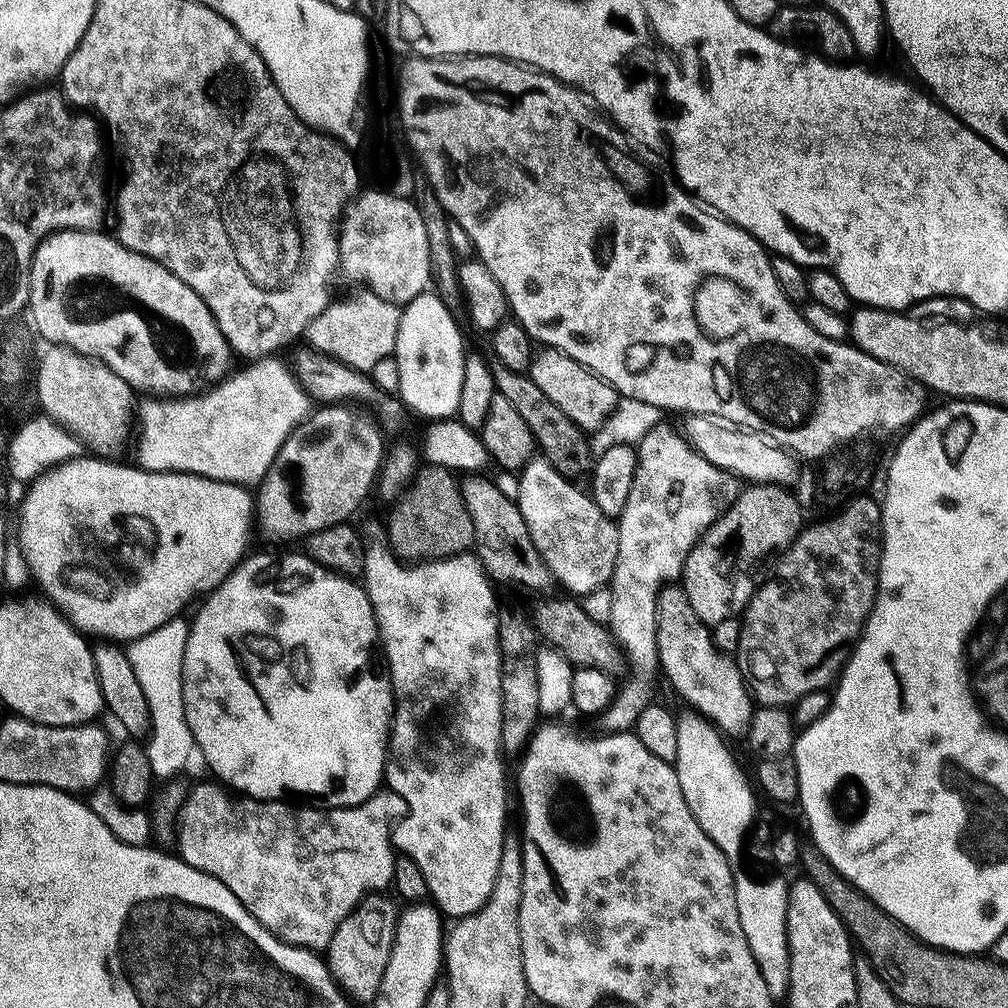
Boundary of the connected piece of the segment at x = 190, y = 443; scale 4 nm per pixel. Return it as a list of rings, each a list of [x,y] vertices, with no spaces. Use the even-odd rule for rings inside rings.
[[[269,358],[253,363],[251,366],[248,366],[245,372],[238,373],[239,371],[237,371],[235,374],[229,375],[227,379],[215,385],[211,390],[208,390],[205,396],[200,396],[197,400],[188,400],[192,398],[145,399],[143,401],[145,404],[141,408],[139,405],[138,408],[138,436],[140,432],[139,467],[146,472],[182,472],[189,476],[201,476],[207,480],[217,480],[223,484],[238,484],[241,486],[259,486],[263,484],[264,479],[268,477],[269,470],[274,466],[282,446],[286,446],[290,434],[294,434],[294,430],[298,426],[302,426],[314,411],[312,397],[308,395],[303,385],[300,384],[300,379],[296,376],[295,371],[285,361],[284,364],[280,361],[280,358]]]

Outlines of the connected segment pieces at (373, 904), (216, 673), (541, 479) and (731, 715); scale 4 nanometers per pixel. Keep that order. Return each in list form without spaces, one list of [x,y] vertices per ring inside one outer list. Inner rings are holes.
[[[373,894],[362,903],[338,926],[332,944],[326,953],[326,963],[337,984],[345,993],[380,991],[382,974],[386,974],[386,966],[390,962],[390,954],[394,950],[396,937],[396,921],[398,908],[388,901],[384,894]]]
[[[300,554],[300,556],[284,556],[284,557],[282,557],[282,558],[281,558],[281,560],[276,560],[276,561],[274,561],[274,562],[273,562],[273,564],[272,564],[272,565],[270,565],[270,566],[269,566],[269,568],[264,568],[264,569],[262,569],[262,570],[261,570],[261,572],[260,572],[260,564],[259,564],[259,562],[258,562],[258,561],[256,561],[256,560],[252,560],[252,559],[253,559],[253,558],[248,558],[248,559],[245,559],[245,560],[244,560],[244,561],[243,561],[243,563],[241,563],[241,565],[240,565],[240,567],[239,567],[239,568],[237,568],[237,569],[236,569],[236,571],[235,571],[235,572],[233,572],[233,573],[232,573],[232,575],[231,575],[231,576],[229,576],[229,578],[228,578],[228,581],[227,581],[227,582],[226,582],[226,583],[224,583],[224,585],[222,585],[222,587],[221,587],[221,588],[217,588],[217,589],[216,589],[216,591],[215,591],[215,592],[213,592],[213,593],[211,593],[211,595],[209,595],[209,596],[208,596],[208,597],[207,597],[207,599],[205,599],[205,600],[204,600],[204,601],[203,601],[203,604],[204,604],[204,603],[205,603],[205,604],[204,604],[204,609],[202,609],[202,610],[201,610],[201,612],[200,612],[200,613],[198,613],[198,614],[197,614],[197,616],[196,616],[196,621],[195,621],[195,620],[194,620],[194,619],[193,619],[193,620],[192,620],[192,621],[191,621],[191,624],[190,624],[190,631],[189,631],[189,634],[188,634],[188,645],[187,645],[187,646],[186,646],[186,658],[185,658],[185,659],[184,659],[184,705],[185,705],[185,706],[186,706],[186,722],[187,722],[187,723],[188,723],[188,725],[189,725],[189,726],[190,726],[190,730],[191,730],[191,731],[192,731],[192,737],[194,737],[194,739],[195,739],[195,740],[196,740],[196,748],[197,748],[197,749],[199,749],[199,751],[201,751],[201,750],[202,750],[202,751],[204,751],[204,760],[205,760],[205,762],[206,762],[206,763],[208,763],[208,768],[209,768],[209,770],[210,770],[210,771],[212,771],[212,772],[213,772],[213,774],[214,774],[214,775],[216,775],[216,776],[217,776],[217,777],[216,777],[216,776],[213,776],[213,777],[215,777],[215,779],[216,779],[216,780],[217,780],[217,781],[219,781],[219,783],[220,783],[220,784],[221,784],[221,785],[224,785],[224,786],[227,786],[227,787],[228,787],[228,788],[229,788],[229,789],[231,789],[231,791],[232,791],[232,792],[233,792],[233,793],[236,793],[236,794],[239,794],[239,795],[242,795],[242,796],[248,796],[248,797],[250,797],[250,798],[251,798],[251,799],[252,799],[252,800],[267,800],[267,801],[269,801],[269,802],[280,802],[280,801],[283,801],[283,800],[284,800],[284,799],[285,799],[285,798],[292,798],[292,797],[288,797],[288,796],[313,796],[313,798],[314,798],[314,799],[316,799],[316,800],[313,800],[313,801],[315,801],[315,803],[316,803],[316,804],[317,804],[317,805],[320,805],[320,806],[323,806],[323,807],[324,807],[324,808],[325,808],[325,809],[328,809],[328,810],[331,810],[331,809],[334,809],[334,808],[357,808],[357,807],[358,807],[358,806],[362,806],[362,805],[363,805],[363,804],[365,804],[365,802],[367,802],[367,800],[369,800],[369,798],[370,798],[370,797],[371,797],[371,796],[375,796],[375,795],[376,795],[376,793],[377,793],[377,792],[379,792],[379,791],[381,791],[381,788],[382,788],[382,785],[383,785],[383,784],[384,784],[384,783],[385,783],[385,780],[386,780],[386,769],[387,769],[387,766],[388,766],[388,745],[389,745],[389,743],[390,743],[390,741],[391,741],[391,739],[392,739],[392,717],[393,717],[393,716],[395,716],[395,714],[396,714],[396,695],[394,695],[394,693],[393,693],[393,692],[392,692],[392,685],[391,685],[391,683],[390,683],[390,676],[389,676],[389,673],[388,673],[388,672],[387,672],[387,671],[385,671],[385,669],[384,669],[384,668],[383,668],[383,667],[382,667],[382,664],[381,664],[381,661],[380,661],[380,664],[379,664],[379,662],[378,662],[378,661],[376,661],[376,652],[377,652],[377,656],[378,656],[378,649],[379,649],[379,648],[380,648],[380,647],[381,647],[381,644],[382,644],[382,641],[381,641],[381,639],[380,639],[380,627],[379,627],[379,626],[378,626],[378,622],[377,622],[377,621],[376,621],[376,611],[375,611],[375,610],[374,610],[374,606],[373,606],[373,605],[372,605],[372,603],[371,603],[371,602],[370,602],[370,598],[369,598],[369,597],[368,597],[368,594],[367,594],[367,591],[365,591],[365,589],[364,589],[364,588],[363,588],[363,587],[361,587],[361,585],[360,585],[360,584],[359,584],[359,583],[357,583],[357,581],[355,581],[355,580],[347,580],[347,579],[346,579],[346,577],[345,577],[345,576],[339,576],[339,575],[338,575],[338,574],[334,574],[334,573],[333,573],[333,572],[331,572],[331,571],[330,571],[330,570],[326,570],[326,569],[325,569],[325,568],[323,568],[323,567],[322,567],[322,566],[318,566],[318,565],[317,565],[317,564],[316,564],[316,563],[314,563],[314,562],[313,562],[313,561],[312,561],[312,559],[311,559],[311,558],[309,558],[309,557],[308,557],[308,555],[306,555],[306,554]]]
[[[534,458],[519,473],[520,490],[516,497],[523,520],[530,530],[535,548],[542,554],[557,581],[578,598],[585,598],[597,591],[607,589],[616,573],[616,563],[620,553],[620,529],[617,521],[602,514],[600,508],[589,494],[576,489],[573,481],[564,477],[555,466],[545,458]]]
[[[669,586],[660,594],[660,626],[658,630],[658,646],[660,647],[660,667],[663,675],[668,675],[672,688],[688,704],[693,704],[695,711],[705,720],[711,722],[725,737],[747,737],[752,725],[754,697],[744,678],[740,665],[735,659],[727,660],[720,653],[718,645],[712,641],[713,629],[701,622],[698,614],[690,606],[690,598],[683,587]]]

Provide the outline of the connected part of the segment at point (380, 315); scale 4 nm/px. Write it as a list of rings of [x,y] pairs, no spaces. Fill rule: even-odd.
[[[368,289],[357,292],[360,293],[344,302],[335,301],[318,318],[314,318],[304,332],[303,339],[313,351],[338,360],[356,372],[370,374],[378,363],[395,355],[403,309],[379,298]]]

